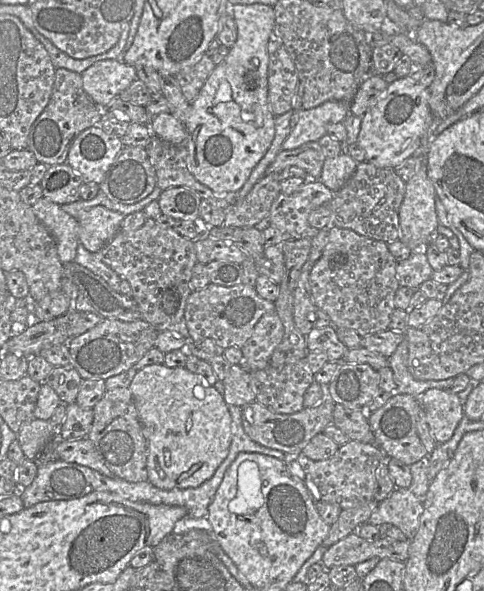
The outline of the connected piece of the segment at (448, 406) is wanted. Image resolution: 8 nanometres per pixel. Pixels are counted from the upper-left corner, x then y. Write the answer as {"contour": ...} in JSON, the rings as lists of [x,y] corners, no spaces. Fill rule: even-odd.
{"contour":[[[428,389],[419,397],[419,403],[435,442],[448,442],[464,416],[464,406],[458,395],[447,390]]]}

